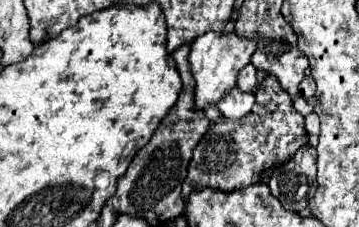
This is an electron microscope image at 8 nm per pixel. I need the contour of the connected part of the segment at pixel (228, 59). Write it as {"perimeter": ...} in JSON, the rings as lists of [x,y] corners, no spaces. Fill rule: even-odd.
{"perimeter":[[[205,33],[191,43],[189,65],[195,79],[195,111],[203,111],[207,105],[217,105],[225,97],[225,93],[237,85],[237,73],[251,61],[255,49],[257,45],[253,39],[243,39],[235,33]]]}

